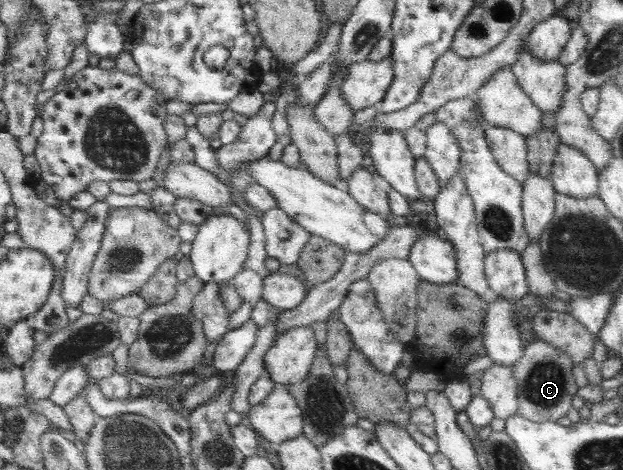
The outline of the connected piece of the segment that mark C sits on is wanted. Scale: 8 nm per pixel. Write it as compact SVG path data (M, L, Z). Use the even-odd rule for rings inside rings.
M539 339L525 347L524 356L513 366L513 371L519 380L519 414L528 420L558 422L562 416L568 417L572 408L572 400L578 392L578 384L572 372L574 364L567 352Z

